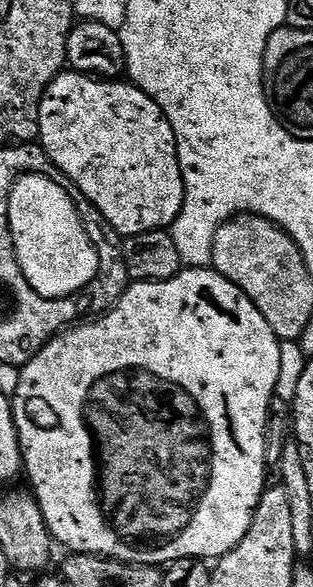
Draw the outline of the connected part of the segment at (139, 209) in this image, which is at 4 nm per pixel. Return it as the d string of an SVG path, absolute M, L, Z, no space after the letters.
M64 70L60 72L43 95L43 101L39 107L39 139L38 143L47 151L47 157L63 171L85 198L101 212L105 222L123 238L145 234L146 232L157 232L170 229L171 223L179 217L179 211L183 208L183 179L181 178L181 166L177 158L177 146L175 145L175 135L173 126L167 124L167 119L160 113L157 102L149 98L139 87L130 82L124 82L122 79L105 80L97 82L96 77L83 76L79 72Z

